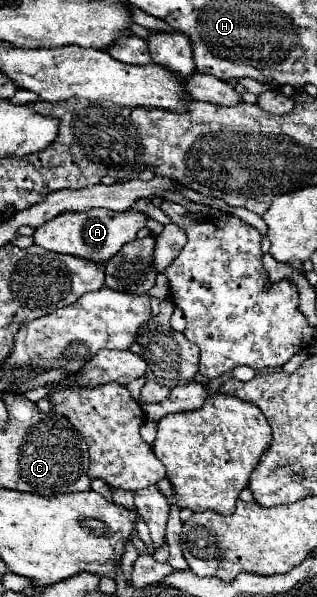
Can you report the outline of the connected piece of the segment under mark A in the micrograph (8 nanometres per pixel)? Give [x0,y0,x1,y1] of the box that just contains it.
[33,209,147,263]

